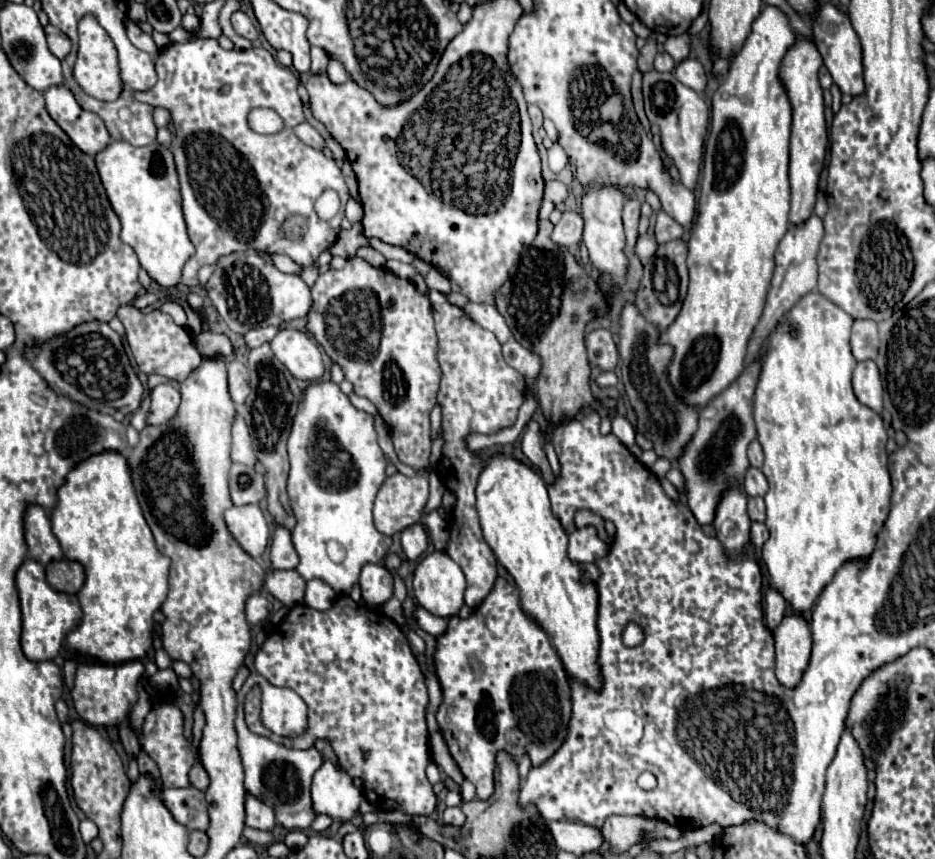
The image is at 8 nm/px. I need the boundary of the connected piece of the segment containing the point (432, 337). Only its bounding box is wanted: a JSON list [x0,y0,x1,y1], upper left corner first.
[307,257,441,469]

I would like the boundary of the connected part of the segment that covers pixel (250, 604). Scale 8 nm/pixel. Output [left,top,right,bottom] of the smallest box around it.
[245,593,269,625]

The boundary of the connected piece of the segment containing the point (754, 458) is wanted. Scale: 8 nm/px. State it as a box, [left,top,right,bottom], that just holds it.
[749,439,763,467]

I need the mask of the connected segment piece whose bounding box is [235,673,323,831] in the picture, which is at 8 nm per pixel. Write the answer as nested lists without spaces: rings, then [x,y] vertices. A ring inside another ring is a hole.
[[[251,673],[243,685],[243,689],[237,693],[237,717],[235,717],[235,729],[237,729],[237,749],[243,761],[243,769],[245,769],[245,791],[249,795],[259,797],[261,801],[269,801],[273,803],[275,809],[275,817],[277,823],[281,823],[285,829],[299,829],[305,831],[309,829],[311,821],[315,819],[315,811],[311,805],[311,779],[317,773],[317,769],[323,763],[323,757],[319,755],[317,749],[309,749],[309,751],[297,751],[297,749],[285,749],[283,745],[267,739],[267,737],[259,737],[255,733],[251,733],[245,725],[243,719],[243,701],[247,691],[255,685],[261,683],[259,675]]]

